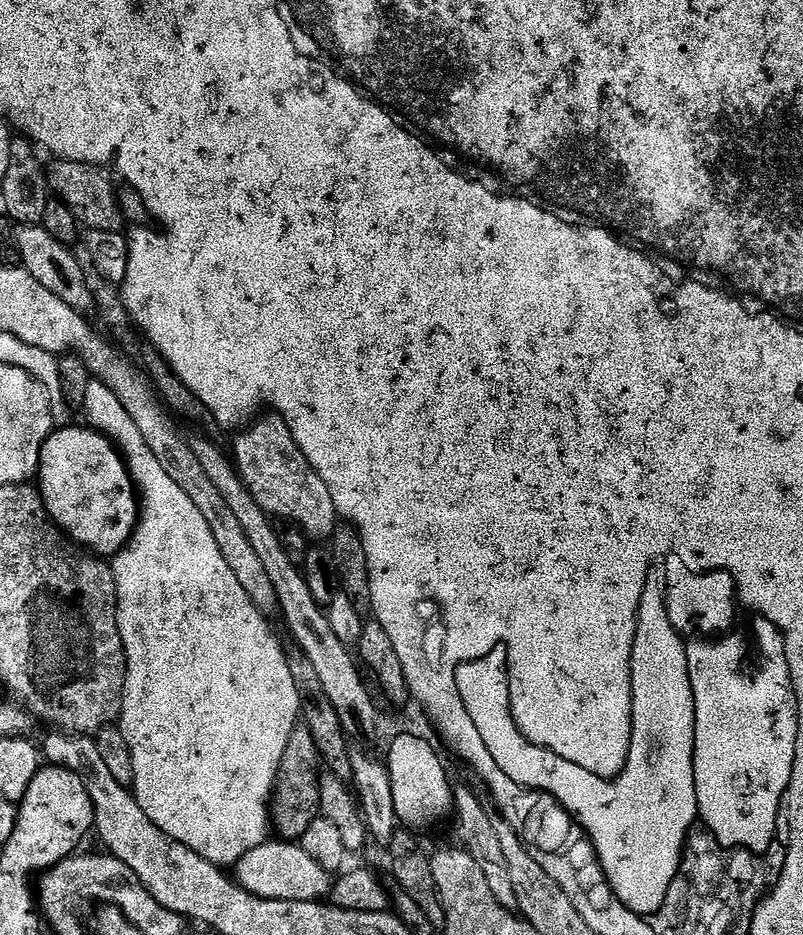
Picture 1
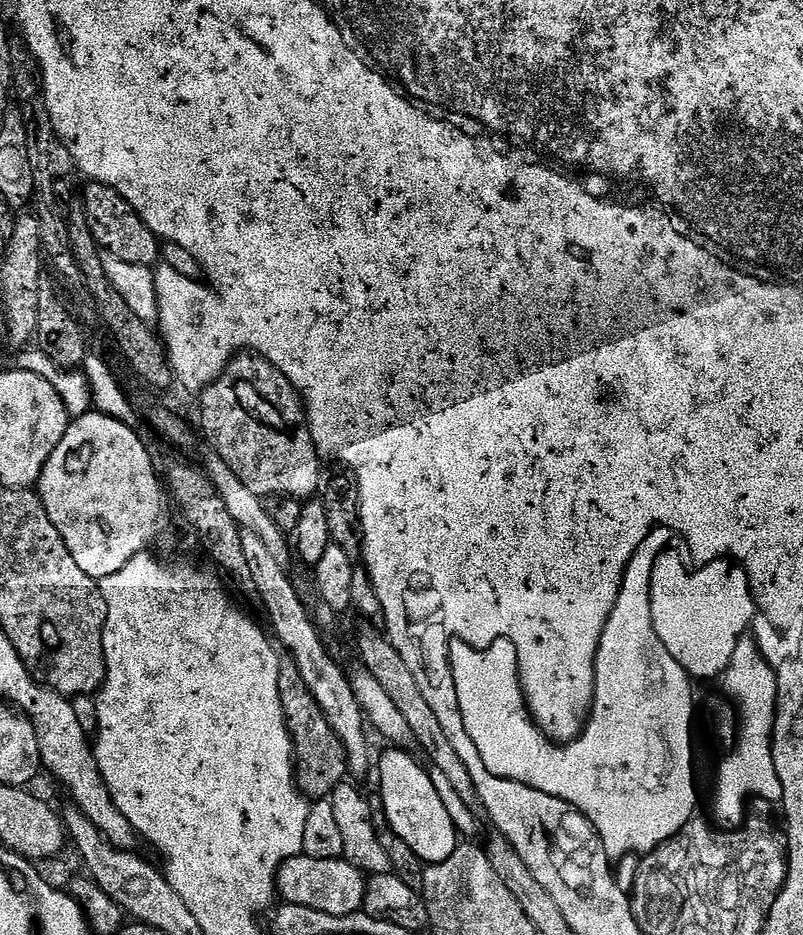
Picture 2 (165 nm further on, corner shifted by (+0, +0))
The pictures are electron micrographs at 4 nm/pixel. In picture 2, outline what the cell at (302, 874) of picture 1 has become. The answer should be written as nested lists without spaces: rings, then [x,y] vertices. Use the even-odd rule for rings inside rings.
[[[298,855],[285,860],[276,872],[276,891],[286,904],[310,906],[310,910],[322,910],[322,914],[354,914],[364,906],[365,873],[355,868],[350,861],[323,860]]]

